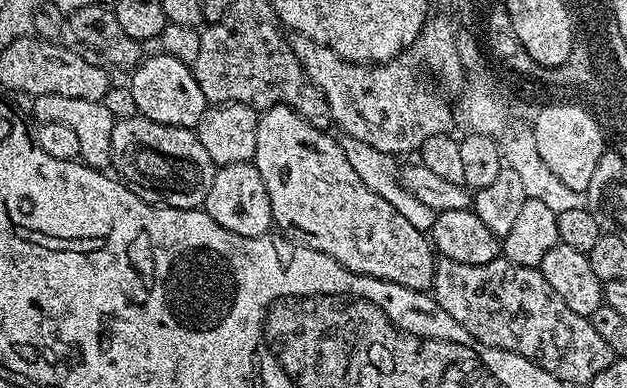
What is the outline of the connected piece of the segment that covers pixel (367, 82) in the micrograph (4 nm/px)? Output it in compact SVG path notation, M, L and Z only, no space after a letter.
M432 17L423 25L423 30L417 36L415 43L410 50L402 56L383 62L380 66L362 66L356 62L350 62L344 58L339 58L333 48L325 48L308 38L298 36L290 39L291 51L297 56L297 60L303 65L304 72L309 76L309 80L329 100L329 110L331 112L332 123L344 134L348 134L356 140L361 140L364 144L369 144L377 152L387 153L394 156L401 154L411 154L419 152L422 146L431 136L446 134L451 130L455 118L451 115L451 110L431 91L429 83L423 79L423 74L419 69L428 66L441 81L447 86L455 86L465 78L464 62L457 56L457 36L458 29L456 23L451 23L447 18Z

